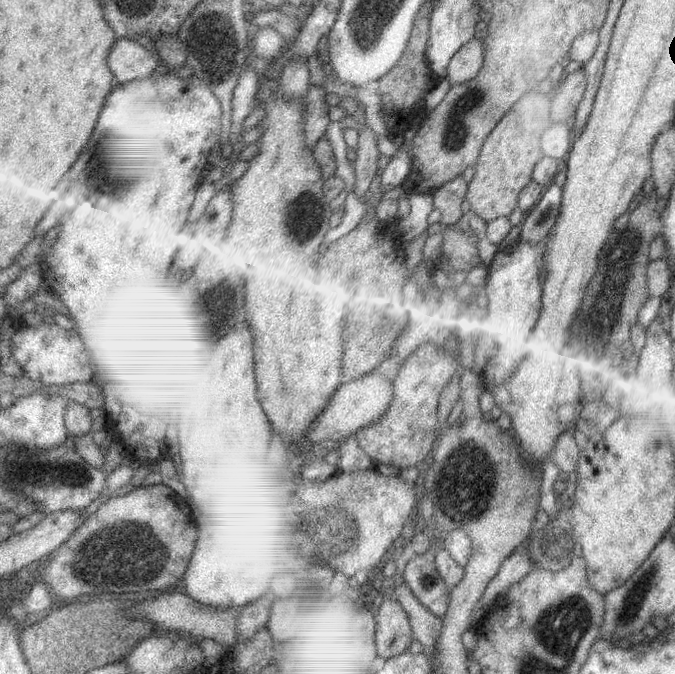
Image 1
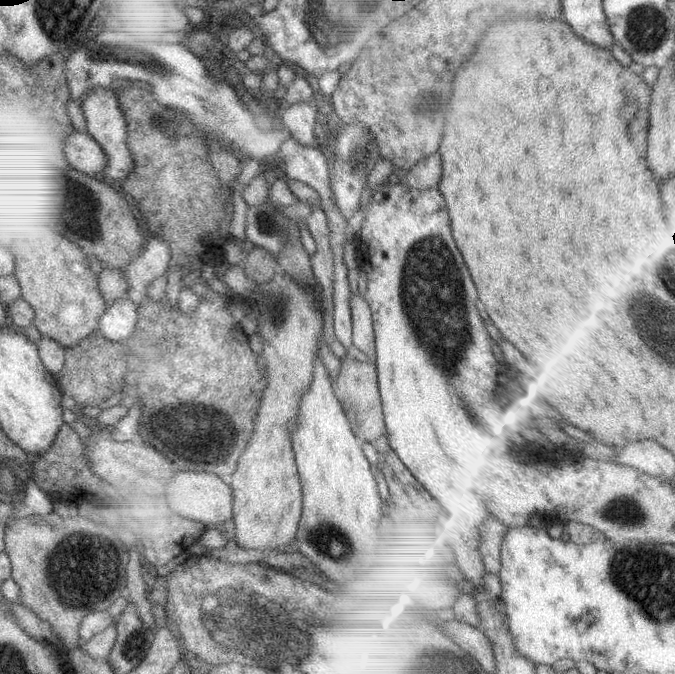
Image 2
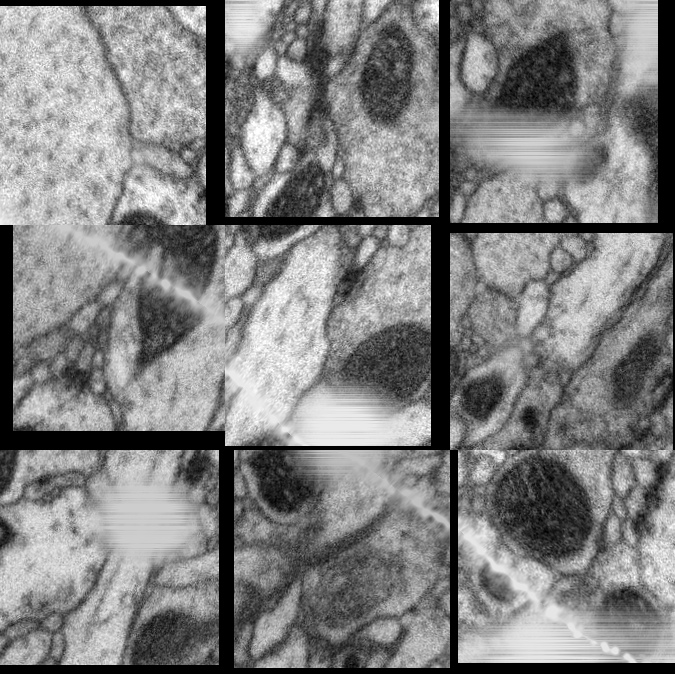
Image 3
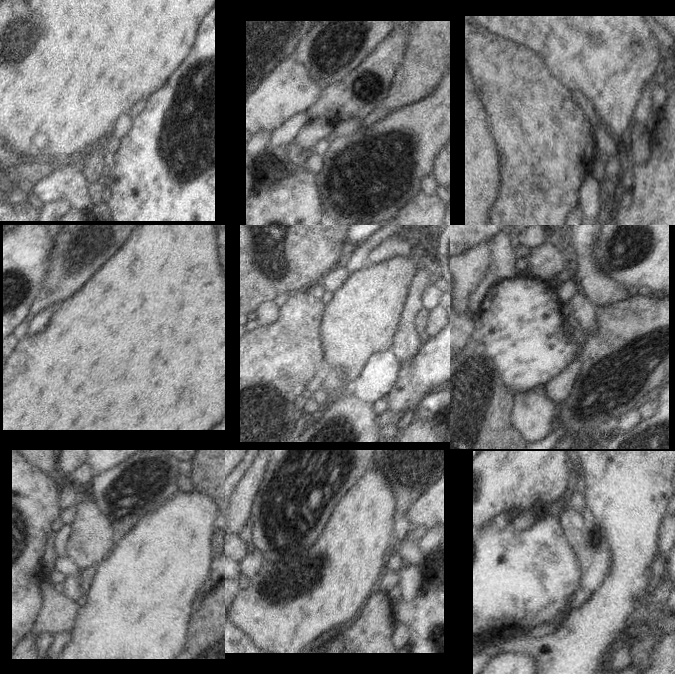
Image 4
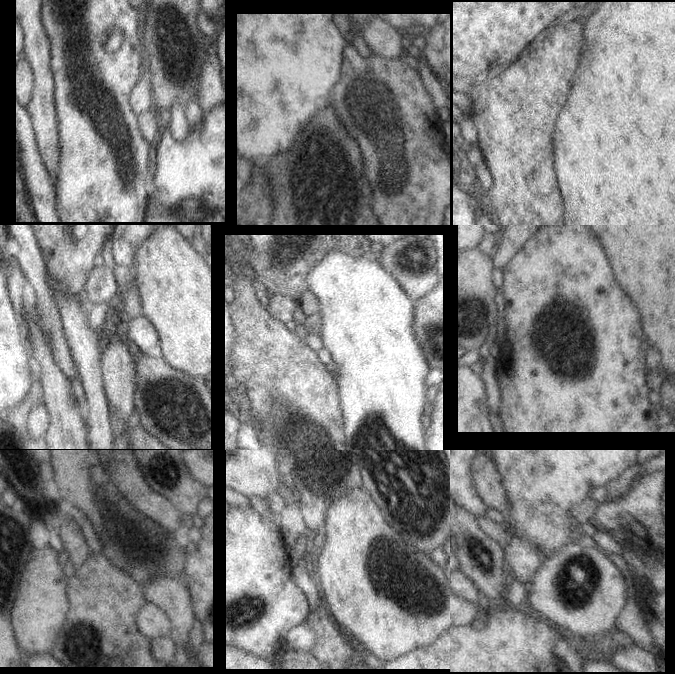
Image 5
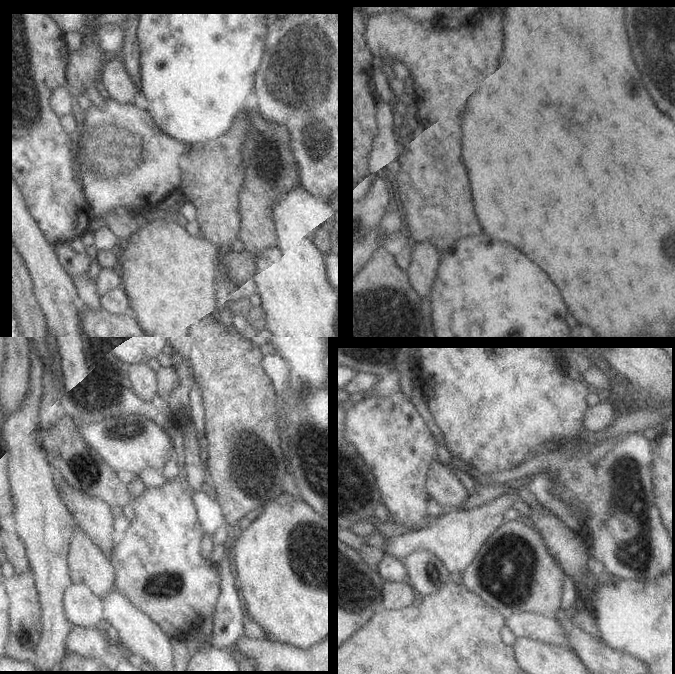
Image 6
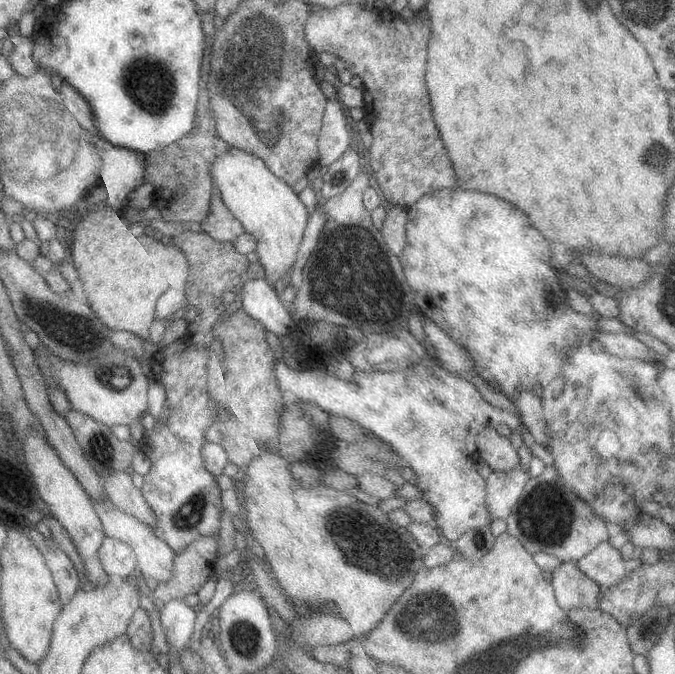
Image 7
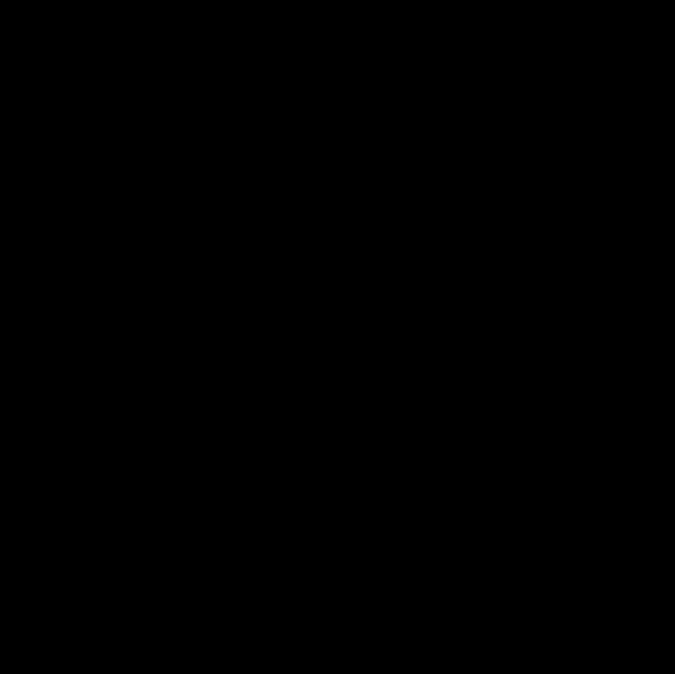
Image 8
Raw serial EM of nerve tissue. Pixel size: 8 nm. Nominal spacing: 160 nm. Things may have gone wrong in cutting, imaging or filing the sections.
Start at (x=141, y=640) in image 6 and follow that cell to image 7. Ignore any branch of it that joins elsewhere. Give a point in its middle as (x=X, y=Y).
(x=153, y=557)

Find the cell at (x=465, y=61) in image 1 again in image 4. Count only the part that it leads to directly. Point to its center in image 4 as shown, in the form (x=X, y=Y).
(x=559, y=388)

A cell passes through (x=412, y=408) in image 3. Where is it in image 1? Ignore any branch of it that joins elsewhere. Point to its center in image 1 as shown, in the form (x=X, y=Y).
(x=359, y=403)

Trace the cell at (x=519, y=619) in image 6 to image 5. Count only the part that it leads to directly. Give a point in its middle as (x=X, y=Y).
(x=631, y=660)

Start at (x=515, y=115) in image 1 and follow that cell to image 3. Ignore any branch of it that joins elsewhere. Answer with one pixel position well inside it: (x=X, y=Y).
(x=516, y=240)

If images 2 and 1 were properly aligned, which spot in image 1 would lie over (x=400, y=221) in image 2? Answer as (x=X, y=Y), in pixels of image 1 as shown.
(x=163, y=121)

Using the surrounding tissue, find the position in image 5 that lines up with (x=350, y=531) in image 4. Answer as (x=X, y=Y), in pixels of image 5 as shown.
(x=356, y=523)

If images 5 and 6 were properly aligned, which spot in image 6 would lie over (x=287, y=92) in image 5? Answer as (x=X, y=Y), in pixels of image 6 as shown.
(x=221, y=69)

